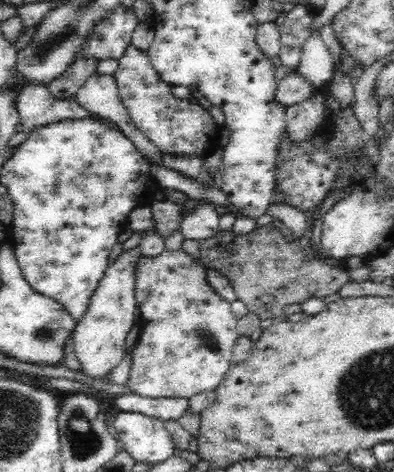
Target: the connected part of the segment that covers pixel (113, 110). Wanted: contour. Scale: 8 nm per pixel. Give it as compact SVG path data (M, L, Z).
M92 74L78 89L76 101L94 115L98 115L116 127L135 145L145 161L161 163L160 152L143 131L135 126L124 104L120 101L114 75Z

